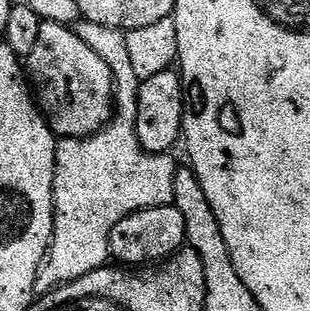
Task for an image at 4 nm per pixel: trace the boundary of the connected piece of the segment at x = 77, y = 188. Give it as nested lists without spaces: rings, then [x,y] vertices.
[[[82,18],[73,23],[74,33],[92,48],[110,66],[114,77],[114,117],[98,134],[87,138],[63,138],[58,142],[54,153],[54,237],[50,239],[50,248],[45,262],[38,269],[38,279],[34,285],[35,295],[49,294],[68,282],[80,280],[93,270],[100,270],[111,261],[110,233],[120,220],[149,206],[173,206],[174,181],[179,163],[173,162],[170,154],[153,154],[140,144],[136,134],[136,112],[138,111],[138,83],[135,69],[132,68],[128,53],[128,40],[125,30],[108,28],[108,24],[92,24],[92,20]]]

